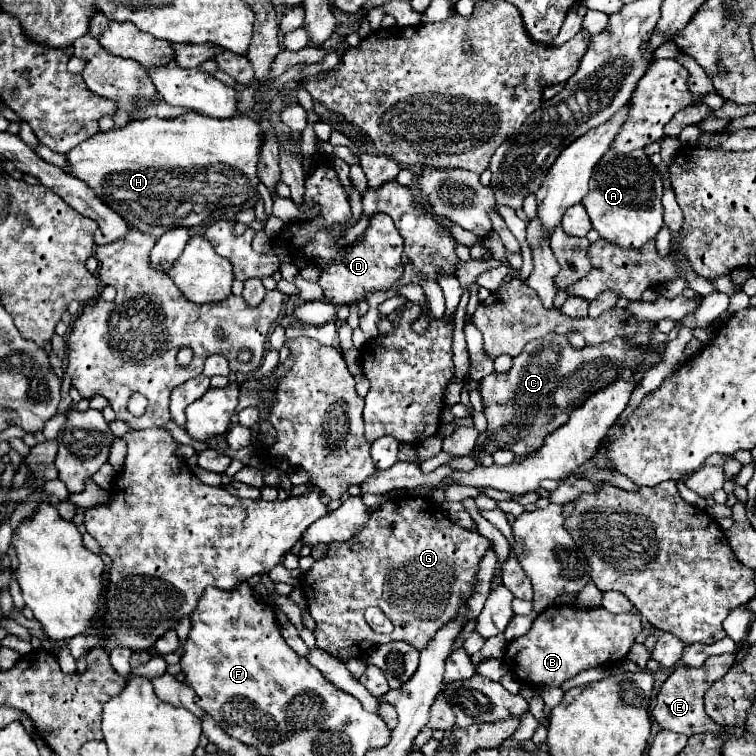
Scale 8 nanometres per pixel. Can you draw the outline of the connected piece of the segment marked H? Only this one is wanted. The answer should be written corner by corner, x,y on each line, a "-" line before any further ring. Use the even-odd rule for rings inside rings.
187,112
171,120
145,118
131,120
123,128
97,132
69,150
67,174
83,180
111,210
137,230
161,238
171,228
191,228
205,220
219,206
241,206
257,196
257,154
261,144
259,120
251,116
209,118

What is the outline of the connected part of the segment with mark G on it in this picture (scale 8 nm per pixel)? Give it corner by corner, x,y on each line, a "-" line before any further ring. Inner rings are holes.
417,496
385,502
371,514
367,528
363,528
355,540
331,542
329,552
315,560
311,570
303,574
301,586
307,598
307,610
317,622
313,632
317,646
339,660
361,658
371,646
387,644
391,640
405,640
421,650
423,644
427,644
427,640
435,634
435,628
439,628
439,624
447,624
447,620
455,616
455,608
459,608
459,604
473,594
477,564
487,546
487,538
451,522
443,514
441,506
431,498
-
369,606
379,606
391,618
395,626
391,634
377,634
371,630
363,616

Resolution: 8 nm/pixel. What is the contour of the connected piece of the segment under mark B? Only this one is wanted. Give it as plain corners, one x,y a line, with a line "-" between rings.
549,606
547,610
543,610
539,614
539,618
533,620
531,630
525,636
519,636
509,644
507,656
509,656
509,664
513,664
513,672
517,676
523,676
525,682
561,686
565,680
579,674
581,670
611,664
611,662
625,658
625,654
633,646
635,636
639,632
641,632
641,618
635,610
629,614
611,614
605,608
583,610
583,608
575,608
575,606

